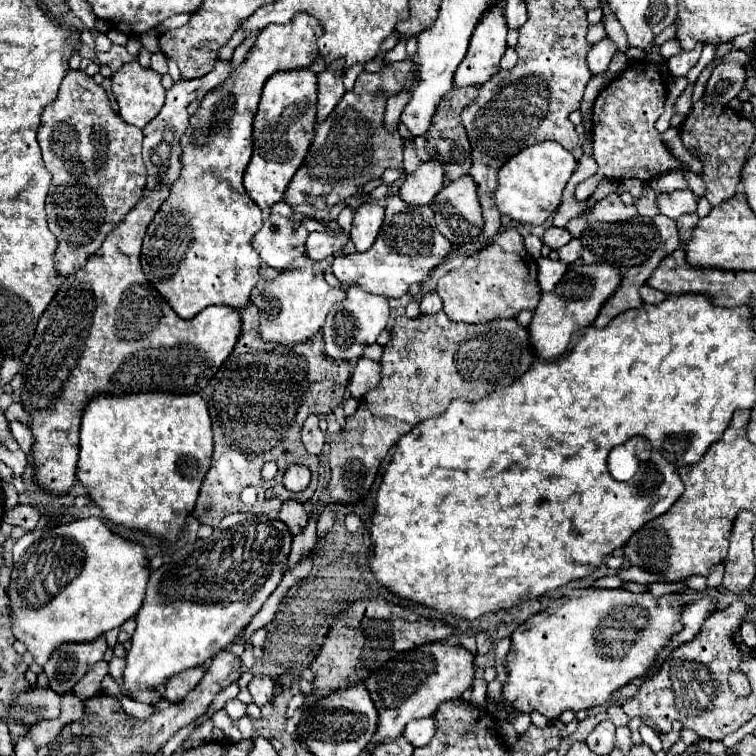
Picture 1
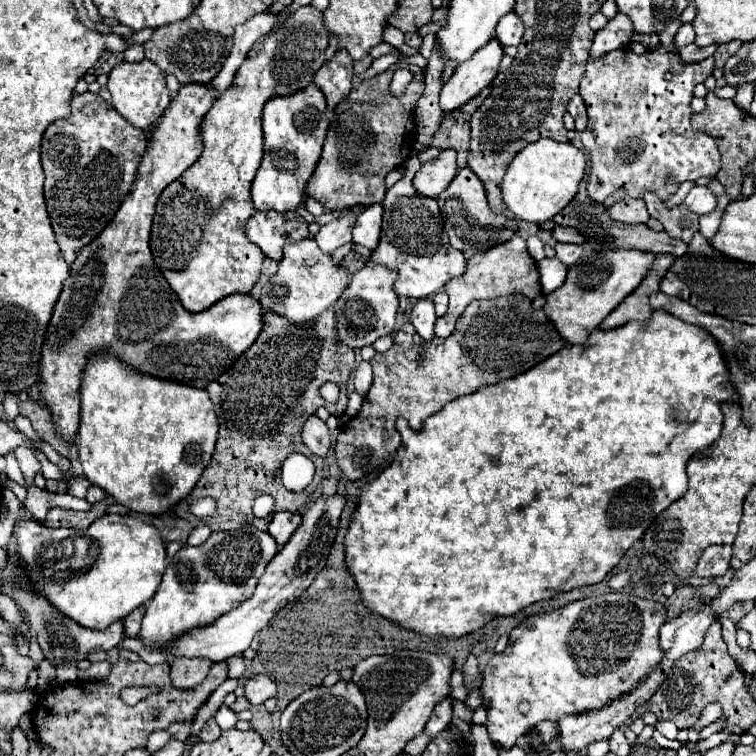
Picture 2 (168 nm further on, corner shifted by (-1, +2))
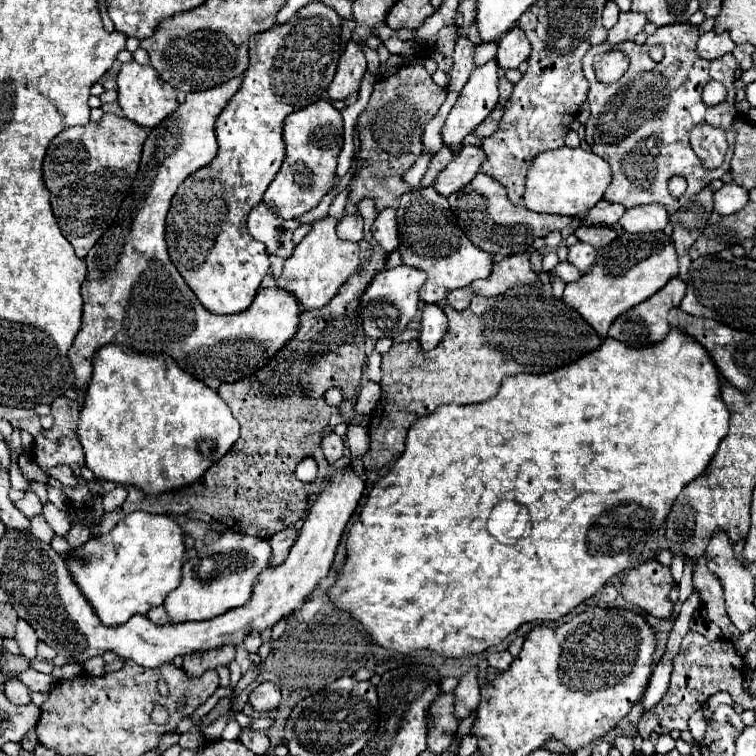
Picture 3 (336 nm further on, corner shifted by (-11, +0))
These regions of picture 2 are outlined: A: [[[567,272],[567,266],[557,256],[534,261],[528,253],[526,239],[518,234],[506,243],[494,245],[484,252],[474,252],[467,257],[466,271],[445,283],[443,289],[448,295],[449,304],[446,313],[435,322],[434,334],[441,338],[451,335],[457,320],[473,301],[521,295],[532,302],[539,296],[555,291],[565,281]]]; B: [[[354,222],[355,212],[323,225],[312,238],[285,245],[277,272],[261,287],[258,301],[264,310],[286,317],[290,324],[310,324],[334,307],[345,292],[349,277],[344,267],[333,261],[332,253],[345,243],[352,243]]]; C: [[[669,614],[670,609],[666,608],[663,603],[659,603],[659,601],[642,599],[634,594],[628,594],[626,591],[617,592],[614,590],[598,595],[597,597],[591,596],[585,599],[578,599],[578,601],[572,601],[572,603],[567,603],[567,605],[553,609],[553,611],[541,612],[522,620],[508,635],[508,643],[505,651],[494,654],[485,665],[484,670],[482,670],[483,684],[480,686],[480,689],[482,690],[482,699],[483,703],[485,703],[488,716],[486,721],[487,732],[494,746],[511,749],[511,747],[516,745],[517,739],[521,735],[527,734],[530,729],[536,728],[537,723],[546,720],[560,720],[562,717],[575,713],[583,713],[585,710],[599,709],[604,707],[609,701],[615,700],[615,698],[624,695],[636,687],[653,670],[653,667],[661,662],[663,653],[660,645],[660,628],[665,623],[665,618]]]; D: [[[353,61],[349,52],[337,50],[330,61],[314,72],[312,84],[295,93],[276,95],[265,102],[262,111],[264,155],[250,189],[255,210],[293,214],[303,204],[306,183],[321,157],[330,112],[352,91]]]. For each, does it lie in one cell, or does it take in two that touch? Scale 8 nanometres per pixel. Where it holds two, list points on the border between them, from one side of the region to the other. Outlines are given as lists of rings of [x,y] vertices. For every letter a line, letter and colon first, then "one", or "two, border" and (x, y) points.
A: two, border (537, 262), (539, 284), (543, 294)
B: two, border (313, 238), (323, 252), (331, 255)
C: one
D: two, border (313, 82), (324, 95), (326, 106), (330, 111)

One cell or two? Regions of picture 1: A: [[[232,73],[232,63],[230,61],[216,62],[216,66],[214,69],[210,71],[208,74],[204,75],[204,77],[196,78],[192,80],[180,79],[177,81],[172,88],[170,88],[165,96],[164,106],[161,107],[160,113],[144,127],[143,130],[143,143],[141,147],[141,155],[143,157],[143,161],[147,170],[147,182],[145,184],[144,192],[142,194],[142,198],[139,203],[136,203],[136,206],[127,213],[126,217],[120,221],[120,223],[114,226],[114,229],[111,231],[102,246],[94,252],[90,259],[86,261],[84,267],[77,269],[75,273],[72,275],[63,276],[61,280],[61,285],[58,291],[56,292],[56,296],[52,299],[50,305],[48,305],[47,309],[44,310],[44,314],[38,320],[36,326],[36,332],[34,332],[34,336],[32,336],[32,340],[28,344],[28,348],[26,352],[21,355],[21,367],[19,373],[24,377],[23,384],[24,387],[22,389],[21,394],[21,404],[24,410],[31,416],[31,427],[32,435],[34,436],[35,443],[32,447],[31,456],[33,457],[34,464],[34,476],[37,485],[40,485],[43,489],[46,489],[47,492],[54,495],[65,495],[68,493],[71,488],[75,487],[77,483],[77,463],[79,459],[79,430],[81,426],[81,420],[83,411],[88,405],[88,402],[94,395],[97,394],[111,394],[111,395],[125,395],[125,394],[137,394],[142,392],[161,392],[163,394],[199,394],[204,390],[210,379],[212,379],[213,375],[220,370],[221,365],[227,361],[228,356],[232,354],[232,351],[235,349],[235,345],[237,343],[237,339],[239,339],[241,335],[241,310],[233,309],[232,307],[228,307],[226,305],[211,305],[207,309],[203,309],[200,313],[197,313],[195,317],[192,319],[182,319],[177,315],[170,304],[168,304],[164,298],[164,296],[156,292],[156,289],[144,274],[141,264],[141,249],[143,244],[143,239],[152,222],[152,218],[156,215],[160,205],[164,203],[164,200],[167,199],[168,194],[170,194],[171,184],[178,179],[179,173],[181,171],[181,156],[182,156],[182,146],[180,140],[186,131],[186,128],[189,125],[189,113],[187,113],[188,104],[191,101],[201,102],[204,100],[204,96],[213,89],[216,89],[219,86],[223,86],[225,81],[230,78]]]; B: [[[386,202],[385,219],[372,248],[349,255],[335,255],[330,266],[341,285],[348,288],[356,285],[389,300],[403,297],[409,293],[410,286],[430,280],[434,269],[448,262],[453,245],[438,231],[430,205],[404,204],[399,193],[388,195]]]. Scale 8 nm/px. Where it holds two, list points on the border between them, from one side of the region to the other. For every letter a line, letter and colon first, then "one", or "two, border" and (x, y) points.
A: two, border (170, 184), (157, 184), (152, 189), (145, 188)
B: one

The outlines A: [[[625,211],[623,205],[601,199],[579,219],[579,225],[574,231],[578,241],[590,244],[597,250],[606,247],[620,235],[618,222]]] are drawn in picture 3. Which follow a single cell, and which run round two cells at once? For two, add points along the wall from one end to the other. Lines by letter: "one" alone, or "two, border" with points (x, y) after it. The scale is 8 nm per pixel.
A: two, border (579, 225), (605, 224), (617, 227)

